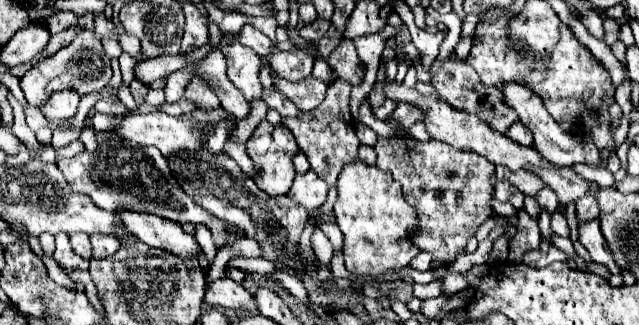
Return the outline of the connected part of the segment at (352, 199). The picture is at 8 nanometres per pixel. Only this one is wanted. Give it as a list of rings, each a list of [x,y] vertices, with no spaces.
[[[354,160],[344,166],[340,180],[336,184],[338,198],[334,204],[336,222],[344,234],[344,264],[346,270],[360,274],[382,274],[390,268],[406,266],[416,254],[418,248],[408,244],[406,232],[416,226],[416,212],[406,204],[400,184],[386,172],[376,166],[368,166],[362,160]]]

